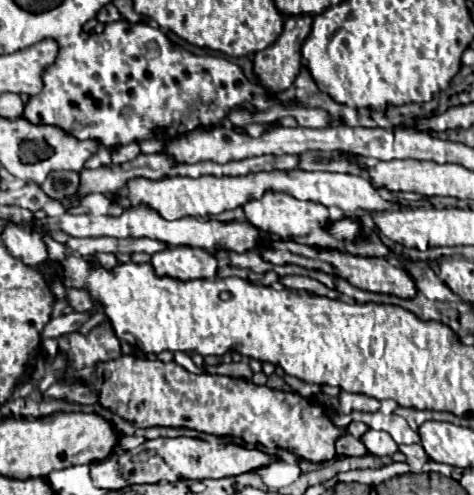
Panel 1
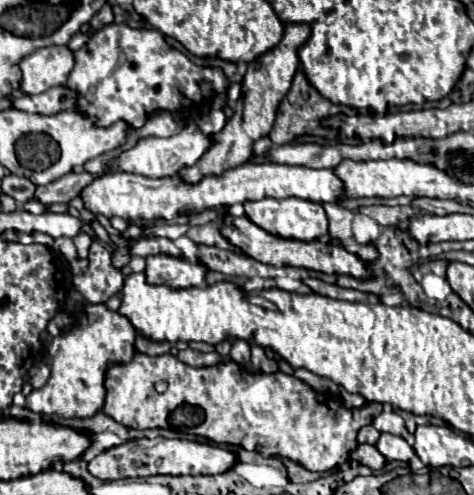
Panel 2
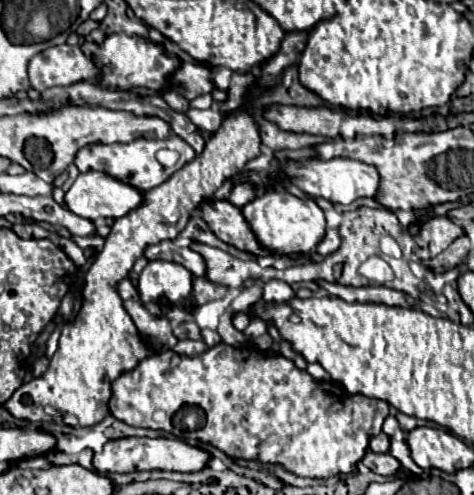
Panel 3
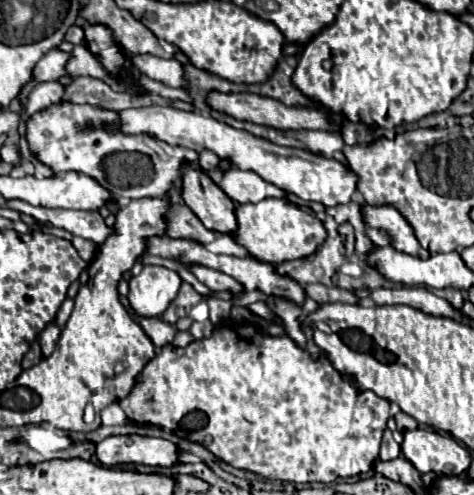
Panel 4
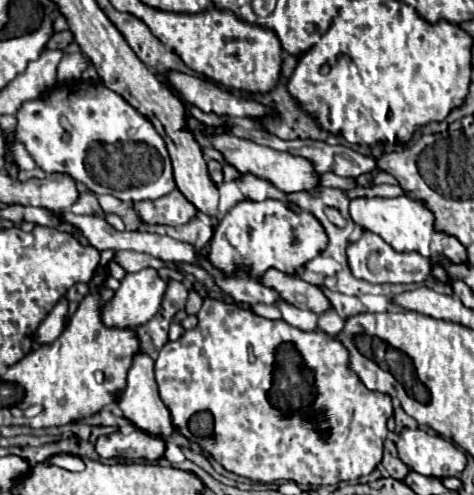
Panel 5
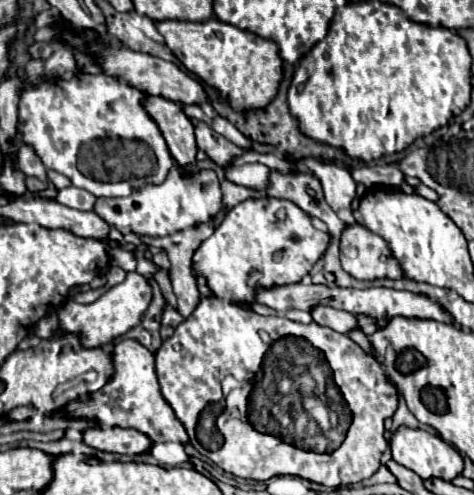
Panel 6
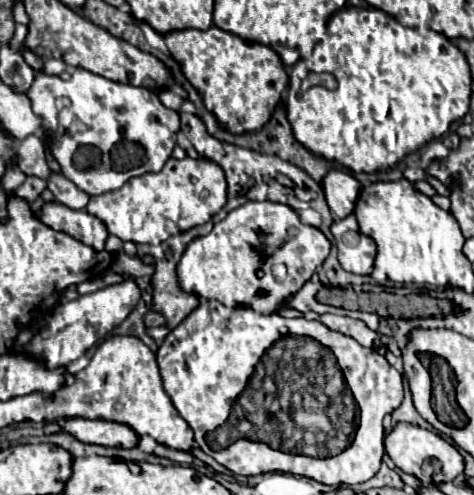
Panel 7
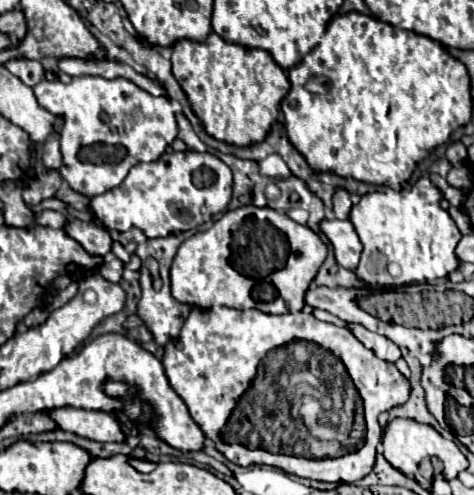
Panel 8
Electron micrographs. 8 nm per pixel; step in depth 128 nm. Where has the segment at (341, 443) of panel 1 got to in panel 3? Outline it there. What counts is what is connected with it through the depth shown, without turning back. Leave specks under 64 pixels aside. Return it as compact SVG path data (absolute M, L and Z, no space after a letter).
M368 452L362 462L372 472L382 474L382 476L394 476L400 470L400 462L392 454L374 454L374 452Z

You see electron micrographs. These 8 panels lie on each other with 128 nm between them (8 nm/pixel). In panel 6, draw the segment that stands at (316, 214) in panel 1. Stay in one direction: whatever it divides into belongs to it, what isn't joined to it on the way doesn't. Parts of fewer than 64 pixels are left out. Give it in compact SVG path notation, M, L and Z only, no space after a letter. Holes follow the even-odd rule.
M270 196L244 200L224 216L214 234L194 252L192 270L196 276L206 278L206 284L216 298L234 304L254 304L258 288L300 282L326 252L330 236L314 226L310 228L310 224L310 216L288 200ZM280 212L282 216L278 216ZM278 250L282 250L282 256L274 260ZM252 272L260 272L256 284L250 284Z

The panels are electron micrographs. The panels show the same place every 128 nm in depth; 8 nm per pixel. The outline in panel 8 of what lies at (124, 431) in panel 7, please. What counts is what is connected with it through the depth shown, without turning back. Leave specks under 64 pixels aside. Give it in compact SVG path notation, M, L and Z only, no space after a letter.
M52 408L48 410L48 416L66 432L78 434L88 440L96 442L122 442L124 432L120 428L120 422L102 410L84 410L84 408Z

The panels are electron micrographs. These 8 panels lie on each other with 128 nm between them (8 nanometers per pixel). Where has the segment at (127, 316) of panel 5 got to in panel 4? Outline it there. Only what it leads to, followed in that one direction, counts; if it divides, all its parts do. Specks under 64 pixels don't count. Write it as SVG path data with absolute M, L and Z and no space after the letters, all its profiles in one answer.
M144 266L138 276L128 282L128 302L136 316L156 318L176 298L182 280L164 266Z

